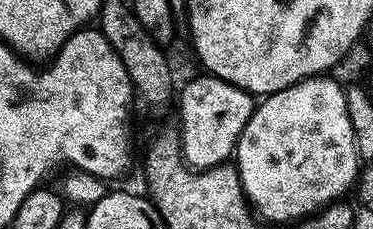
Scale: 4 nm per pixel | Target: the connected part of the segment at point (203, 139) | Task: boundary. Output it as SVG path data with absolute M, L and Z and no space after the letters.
M203 76L190 78L184 90L178 93L180 151L184 155L185 165L197 171L223 165L235 154L238 139L246 123L250 123L250 115L258 107L257 98L242 87L221 77Z

